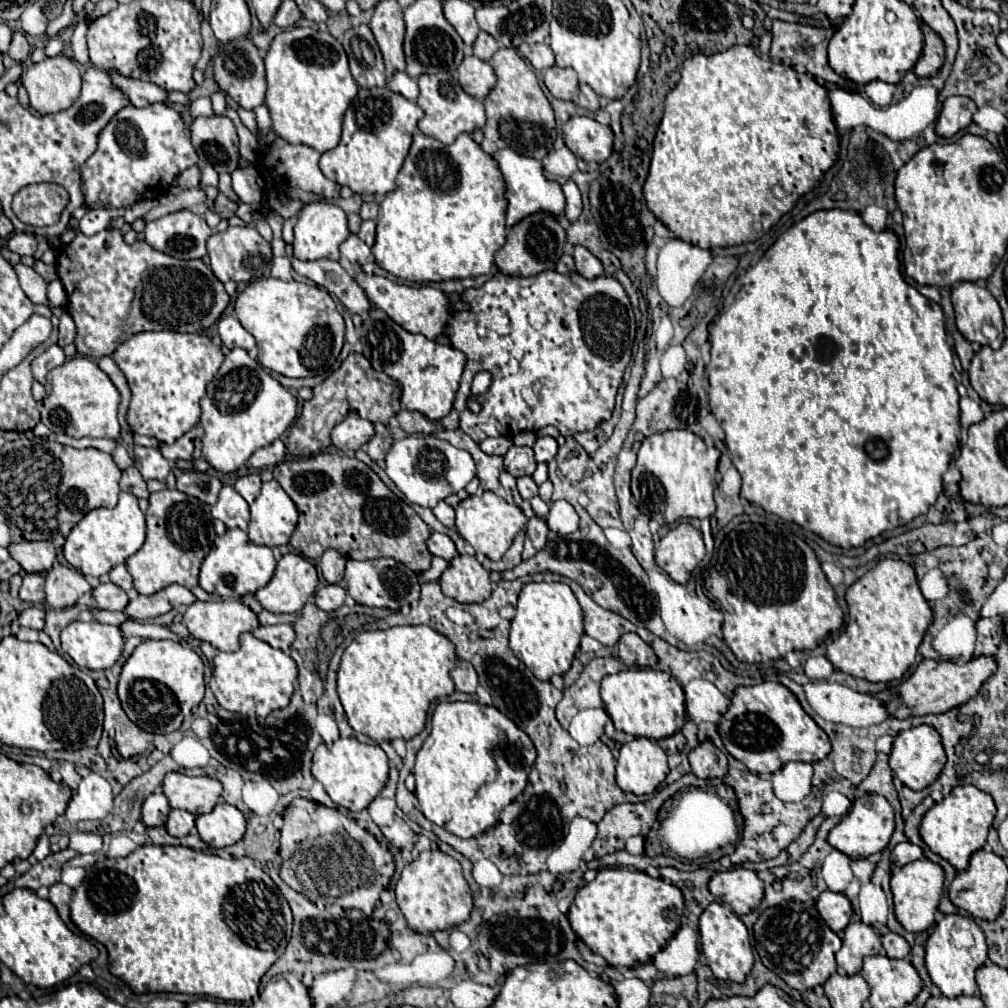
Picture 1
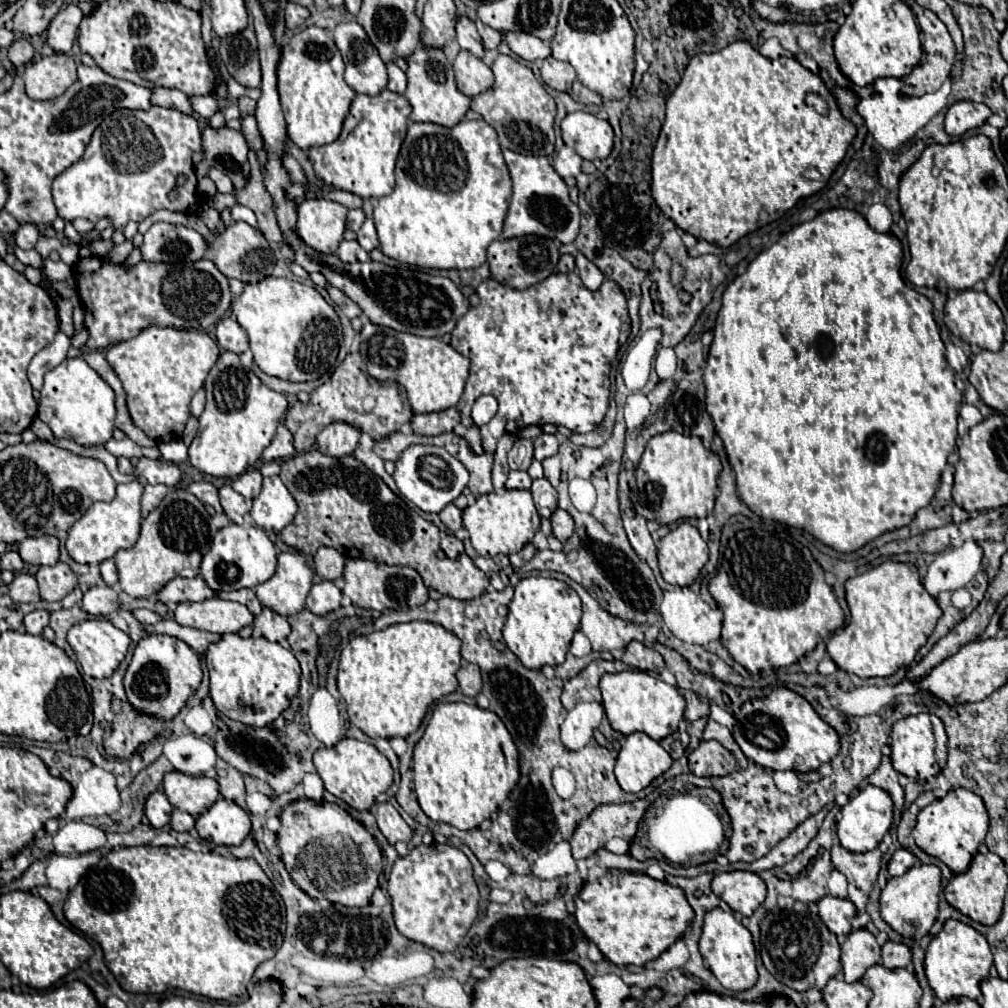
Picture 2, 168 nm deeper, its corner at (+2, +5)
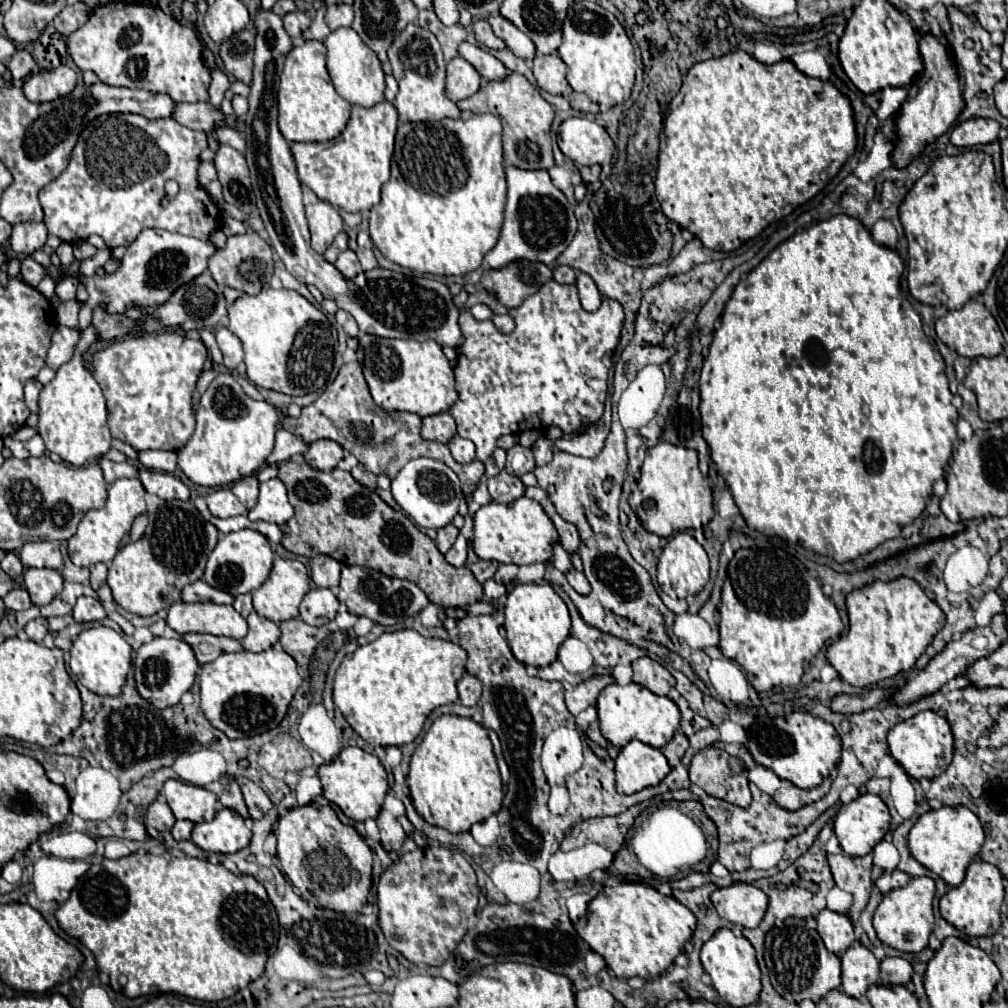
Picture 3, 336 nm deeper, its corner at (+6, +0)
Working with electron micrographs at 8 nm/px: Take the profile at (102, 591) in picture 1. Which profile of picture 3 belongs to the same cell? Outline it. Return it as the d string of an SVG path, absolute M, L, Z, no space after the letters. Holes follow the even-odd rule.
M81 597L81 599L77 599L77 603L73 607L73 619L77 623L83 623L83 621L101 621L105 617L107 617L107 613L105 613L101 601L93 599L93 597Z

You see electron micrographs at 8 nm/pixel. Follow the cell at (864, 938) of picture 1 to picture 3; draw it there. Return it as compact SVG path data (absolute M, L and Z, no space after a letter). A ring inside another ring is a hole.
M853 943L841 957L841 989L849 997L863 997L871 985L879 983L879 961L861 943Z

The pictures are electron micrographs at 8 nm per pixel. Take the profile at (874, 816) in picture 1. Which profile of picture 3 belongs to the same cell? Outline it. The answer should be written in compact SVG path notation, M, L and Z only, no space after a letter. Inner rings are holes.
M863 793L843 805L835 817L835 835L847 855L863 857L889 831L891 815L881 797Z

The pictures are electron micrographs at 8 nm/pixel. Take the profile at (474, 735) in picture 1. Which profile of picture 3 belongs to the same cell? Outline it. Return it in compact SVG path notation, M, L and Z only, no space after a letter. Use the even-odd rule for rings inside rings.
M443 715L439 717L431 729L425 733L421 745L415 749L411 757L411 771L407 775L407 783L411 789L411 801L417 813L431 825L443 827L451 833L469 831L471 825L485 821L489 815L495 815L503 801L503 785L497 769L497 761L493 755L493 745L489 741L487 729L473 719Z

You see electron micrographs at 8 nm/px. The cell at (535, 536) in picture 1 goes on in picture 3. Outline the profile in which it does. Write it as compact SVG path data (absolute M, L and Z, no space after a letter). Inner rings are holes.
M499 565L499 569L497 569L497 573L495 573L495 581L497 583L503 583L503 585L511 585L513 581L515 581L515 577L517 577L517 565Z

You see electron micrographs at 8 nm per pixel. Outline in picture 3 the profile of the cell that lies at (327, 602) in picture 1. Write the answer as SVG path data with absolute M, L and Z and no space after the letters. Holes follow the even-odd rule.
M311 589L301 601L301 619L309 625L329 623L339 609L339 601L331 589Z

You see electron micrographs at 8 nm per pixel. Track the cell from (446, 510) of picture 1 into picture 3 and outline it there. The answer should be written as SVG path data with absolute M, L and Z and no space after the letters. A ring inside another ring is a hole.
M447 525L447 527L439 529L439 531L437 531L437 541L435 541L435 543L437 543L437 549L439 549L441 553L449 551L449 547L455 543L457 535L459 535L459 529L453 527L453 525Z

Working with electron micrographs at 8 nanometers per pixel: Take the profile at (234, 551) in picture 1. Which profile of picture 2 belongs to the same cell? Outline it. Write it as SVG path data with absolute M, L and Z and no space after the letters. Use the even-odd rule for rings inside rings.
M227 524L221 528L213 540L213 546L201 560L201 576L209 588L217 590L241 590L253 588L257 584L267 582L277 568L277 550L275 544L269 540L265 530L257 526L239 526Z

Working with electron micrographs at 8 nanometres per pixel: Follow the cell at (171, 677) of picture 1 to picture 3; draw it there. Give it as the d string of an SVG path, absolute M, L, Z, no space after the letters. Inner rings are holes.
M155 637L151 643L145 643L135 653L135 681L139 695L155 705L157 709L165 709L171 705L177 705L181 695L191 689L199 663L195 659L193 649L183 639L167 639L167 637Z

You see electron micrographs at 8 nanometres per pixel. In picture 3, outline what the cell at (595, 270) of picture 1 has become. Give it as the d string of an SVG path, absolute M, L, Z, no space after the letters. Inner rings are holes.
M579 273L577 289L579 289L581 307L585 311L597 311L599 305L601 305L601 295L599 295L599 289L593 283L593 279L589 279L589 275L585 275L585 273Z

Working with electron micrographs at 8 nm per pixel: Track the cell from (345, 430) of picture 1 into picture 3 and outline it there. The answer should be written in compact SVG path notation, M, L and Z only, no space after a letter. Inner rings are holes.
M321 439L309 445L307 453L303 455L303 459L309 463L309 467L317 469L317 471L331 471L337 467L337 463L343 459L345 451L339 443L331 441L331 439Z

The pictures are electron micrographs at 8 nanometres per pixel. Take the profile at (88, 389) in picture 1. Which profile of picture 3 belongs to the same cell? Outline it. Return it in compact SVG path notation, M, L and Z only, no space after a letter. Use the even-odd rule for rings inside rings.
M73 355L73 359L57 371L55 379L43 387L39 395L37 433L51 453L75 467L81 467L109 451L111 433L107 429L105 397L99 383L85 369L81 355Z

